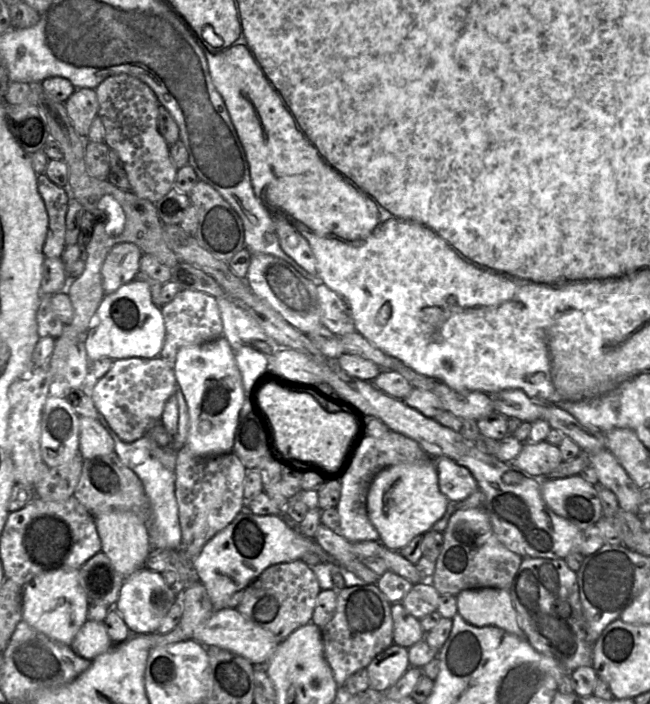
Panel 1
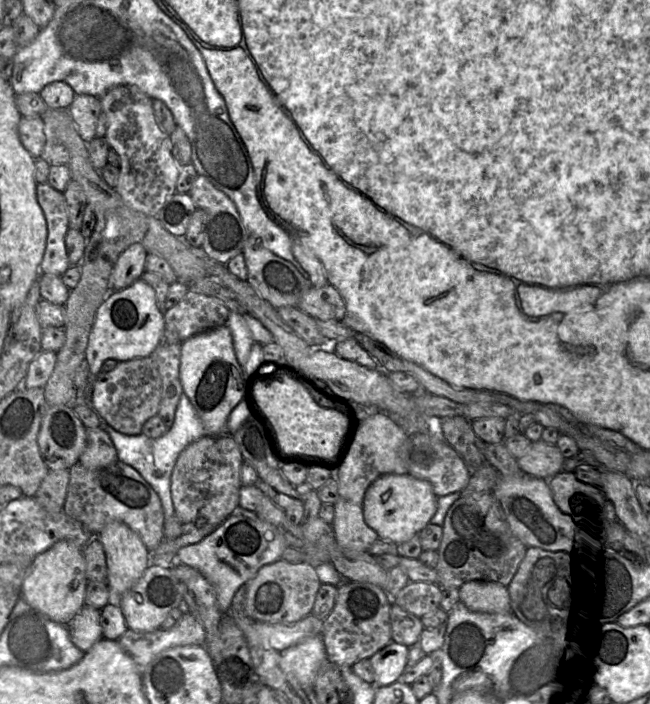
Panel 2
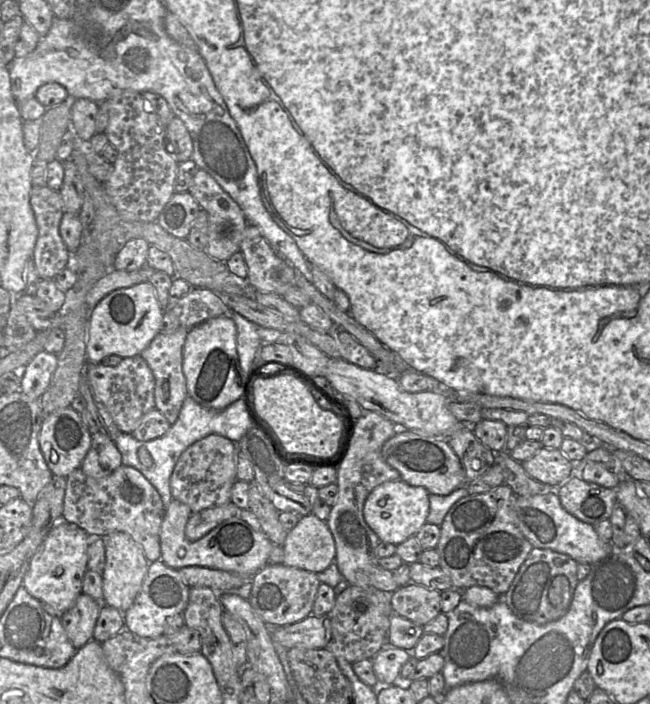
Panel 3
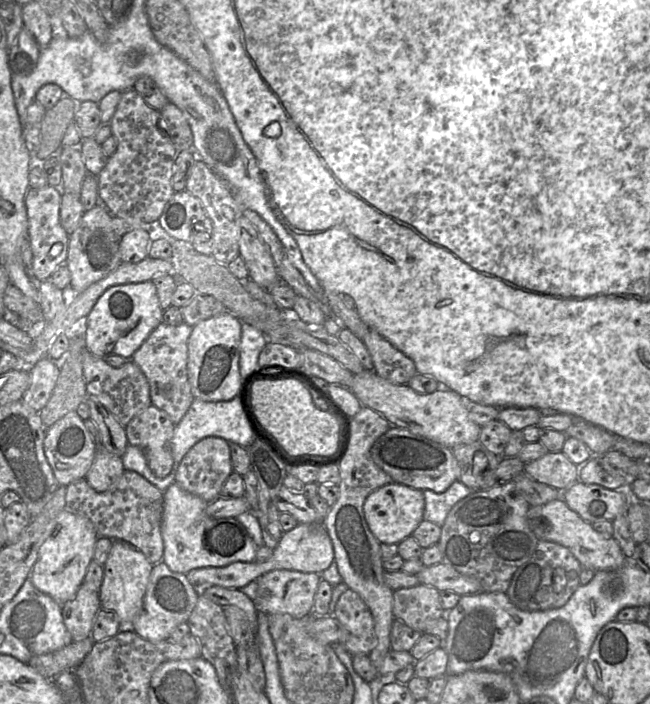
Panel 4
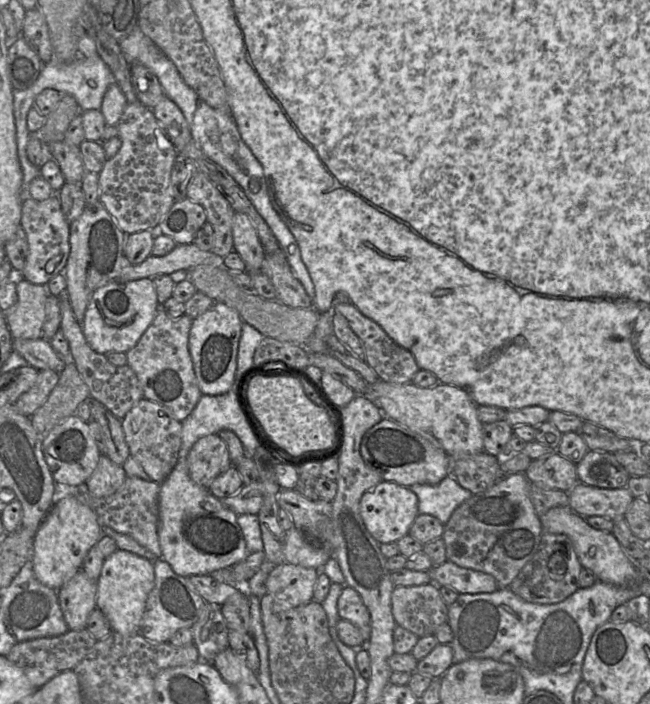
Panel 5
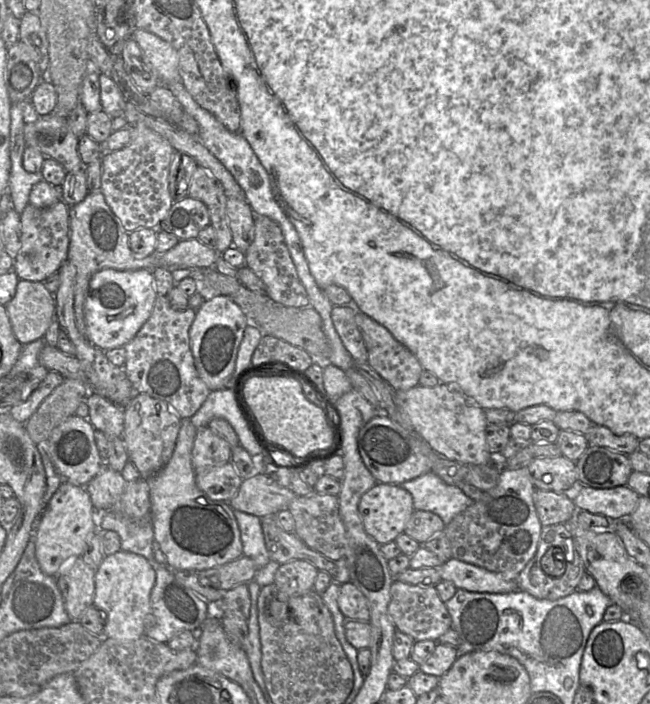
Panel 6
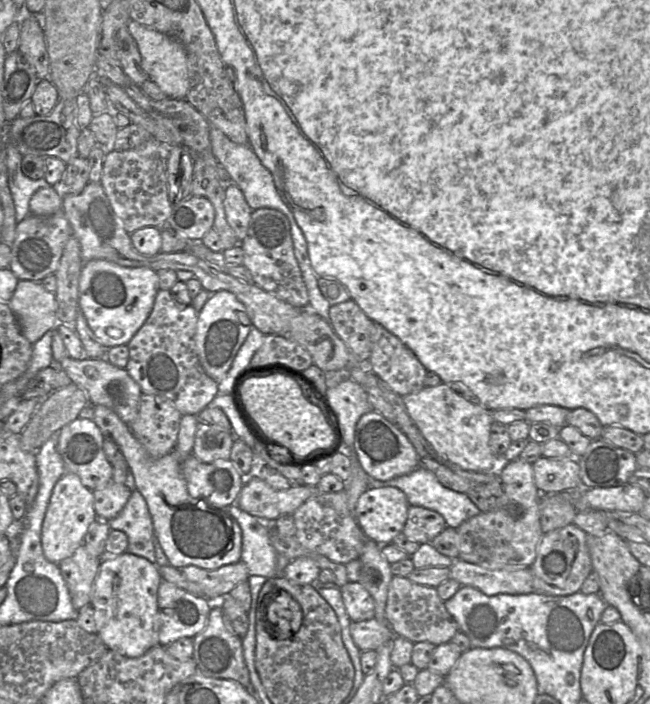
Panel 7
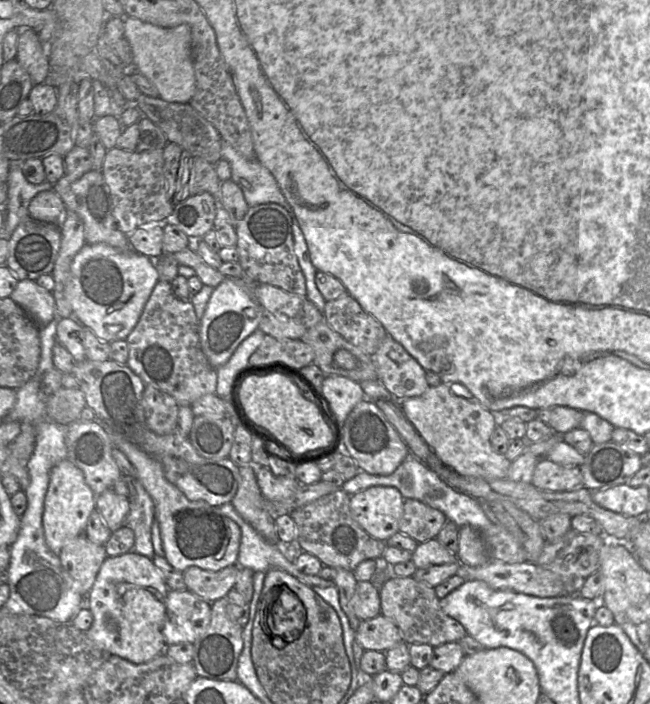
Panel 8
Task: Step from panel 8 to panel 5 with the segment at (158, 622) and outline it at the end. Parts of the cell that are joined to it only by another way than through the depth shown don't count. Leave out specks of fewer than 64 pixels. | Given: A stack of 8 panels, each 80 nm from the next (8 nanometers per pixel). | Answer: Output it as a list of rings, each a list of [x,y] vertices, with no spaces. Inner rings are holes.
[[[117,549],[107,557],[97,580],[96,605],[108,619],[113,632],[139,633],[149,593],[155,584],[153,562],[126,550]]]

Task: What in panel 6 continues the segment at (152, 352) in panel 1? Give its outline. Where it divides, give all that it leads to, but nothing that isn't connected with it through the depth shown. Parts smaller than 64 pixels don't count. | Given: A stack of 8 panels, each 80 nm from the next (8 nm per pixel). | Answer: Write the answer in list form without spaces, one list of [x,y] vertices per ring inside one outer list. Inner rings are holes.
[[[104,269],[97,272],[89,282],[84,303],[86,337],[102,351],[126,346],[150,318],[157,296],[153,271]]]

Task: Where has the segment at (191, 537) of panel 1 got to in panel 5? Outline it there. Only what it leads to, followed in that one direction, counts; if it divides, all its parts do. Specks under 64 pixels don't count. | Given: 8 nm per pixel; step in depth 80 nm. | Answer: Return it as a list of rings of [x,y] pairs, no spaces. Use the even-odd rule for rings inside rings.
[[[210,434],[198,439],[187,455],[187,464],[190,478],[207,489],[217,476],[232,465],[228,447],[218,434]]]

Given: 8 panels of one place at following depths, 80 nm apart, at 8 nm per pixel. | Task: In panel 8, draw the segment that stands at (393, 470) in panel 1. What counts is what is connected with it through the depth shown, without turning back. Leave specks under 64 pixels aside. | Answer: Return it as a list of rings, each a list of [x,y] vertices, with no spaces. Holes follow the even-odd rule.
[[[372,486],[350,496],[353,519],[370,536],[386,542],[399,531],[404,498],[393,486]]]

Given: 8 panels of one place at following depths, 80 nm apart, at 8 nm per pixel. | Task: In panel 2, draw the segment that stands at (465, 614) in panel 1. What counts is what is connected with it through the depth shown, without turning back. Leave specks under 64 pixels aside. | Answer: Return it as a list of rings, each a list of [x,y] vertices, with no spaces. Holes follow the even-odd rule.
[[[472,581],[459,588],[459,600],[477,613],[509,613],[511,603],[508,588],[492,582]]]

